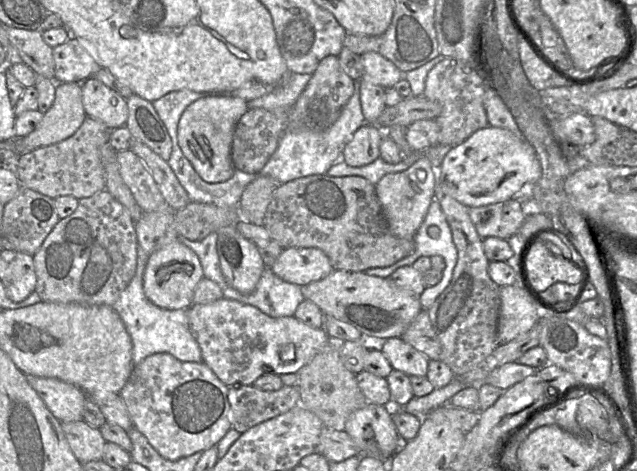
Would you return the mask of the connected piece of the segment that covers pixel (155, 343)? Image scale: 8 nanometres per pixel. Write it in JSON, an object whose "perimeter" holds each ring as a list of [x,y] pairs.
{"perimeter":[[[137,248],[135,276],[118,300],[112,306],[123,321],[132,340],[132,360],[134,366],[146,357],[157,353],[168,353],[183,362],[202,362],[202,354],[189,327],[187,309],[166,310],[154,305],[143,291],[143,275],[149,255]]]}

